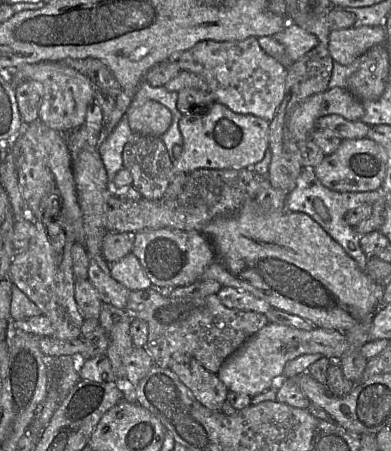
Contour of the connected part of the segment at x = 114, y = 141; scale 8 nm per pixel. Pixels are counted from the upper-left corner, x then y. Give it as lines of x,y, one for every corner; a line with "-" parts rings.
126,112
114,130
98,146
101,160
111,184
116,174
124,168
122,157
124,146
133,134

